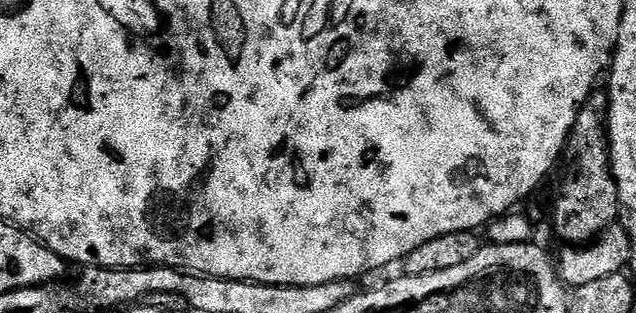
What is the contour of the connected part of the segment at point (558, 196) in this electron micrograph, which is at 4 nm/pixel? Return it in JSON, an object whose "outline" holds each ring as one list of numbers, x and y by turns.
{"outline":[[605,93,591,94,577,114,576,124,570,133,570,175,555,188,554,203,550,206,550,222,566,244,587,245,601,237,618,219,619,192,610,171,609,133,605,120,607,109,608,98]]}

